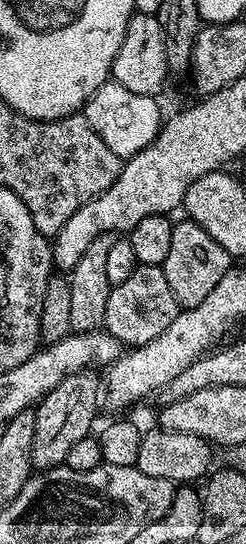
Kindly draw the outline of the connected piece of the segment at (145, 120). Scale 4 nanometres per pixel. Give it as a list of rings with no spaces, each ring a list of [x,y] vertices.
[[[104,81],[86,102],[84,114],[88,125],[96,129],[100,141],[104,141],[104,145],[108,145],[112,153],[125,161],[140,153],[140,149],[152,145],[152,141],[158,136],[164,122],[164,114],[162,115],[161,109],[158,108],[158,102],[155,96],[132,93],[129,89],[124,89],[124,85]]]

